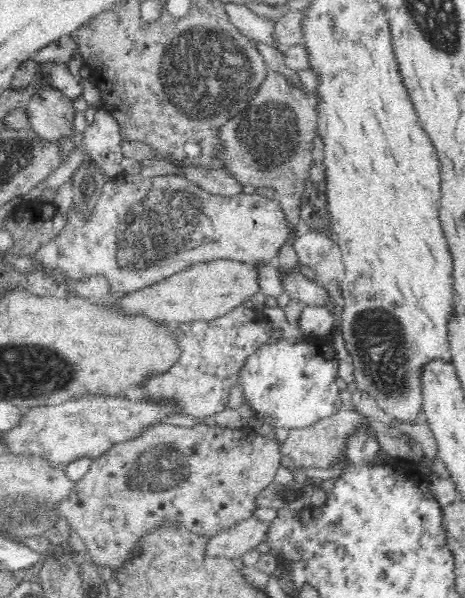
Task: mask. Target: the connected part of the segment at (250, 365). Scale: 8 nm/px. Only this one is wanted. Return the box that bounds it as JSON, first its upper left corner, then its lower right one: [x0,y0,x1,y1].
[236,319,342,431]

